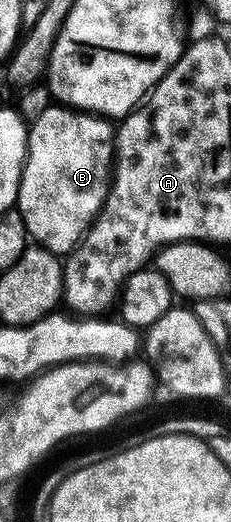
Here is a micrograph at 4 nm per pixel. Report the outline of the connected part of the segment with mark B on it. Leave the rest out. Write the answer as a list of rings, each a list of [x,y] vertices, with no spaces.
[[[52,106],[46,108],[37,119],[30,121],[27,134],[27,160],[23,164],[23,177],[19,183],[17,210],[25,222],[28,237],[30,237],[38,247],[48,248],[51,252],[56,254],[70,254],[74,252],[76,244],[86,236],[88,228],[91,227],[95,217],[98,216],[100,210],[103,209],[103,203],[107,201],[107,190],[113,175],[113,157],[115,155],[116,129],[113,127],[113,124],[111,128],[111,124],[112,121],[110,119],[104,118],[98,114],[81,112],[66,106]]]

